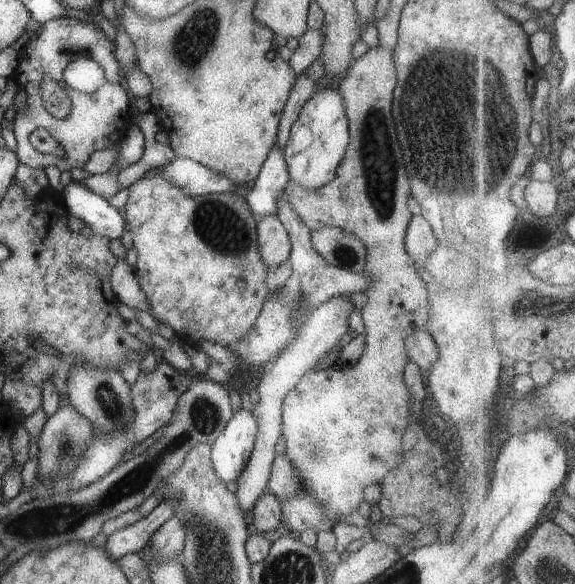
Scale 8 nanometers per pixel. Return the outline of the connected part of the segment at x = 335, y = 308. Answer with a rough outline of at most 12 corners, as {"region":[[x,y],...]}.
{"region":[[350,296],[310,311],[262,372],[251,412],[257,434],[237,477],[250,514],[266,491],[286,393],[348,339]]}

